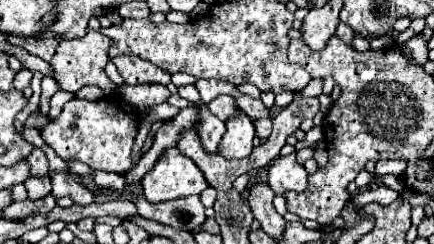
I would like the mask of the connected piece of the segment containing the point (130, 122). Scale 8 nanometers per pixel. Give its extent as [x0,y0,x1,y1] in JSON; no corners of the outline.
[41,98,137,174]

